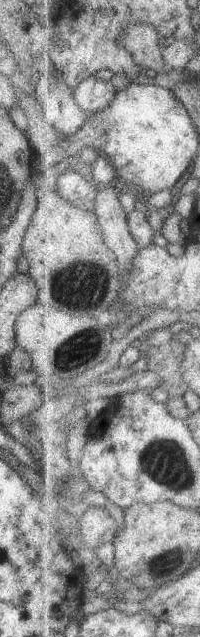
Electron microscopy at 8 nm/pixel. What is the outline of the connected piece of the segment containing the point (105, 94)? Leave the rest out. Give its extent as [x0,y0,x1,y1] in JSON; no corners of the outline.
[75,76,118,115]

